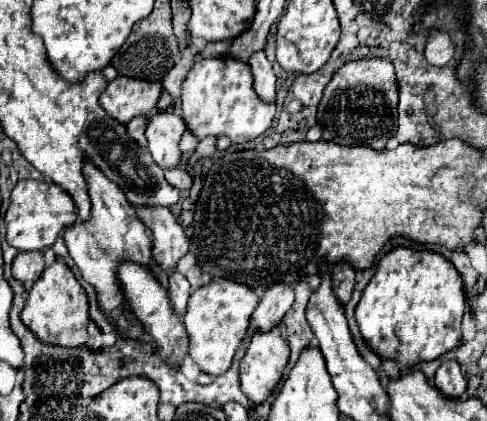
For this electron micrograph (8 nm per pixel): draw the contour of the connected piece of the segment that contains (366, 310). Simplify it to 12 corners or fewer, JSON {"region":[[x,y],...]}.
{"region":[[434,251],[384,255],[356,307],[400,371],[460,345],[466,297]]}

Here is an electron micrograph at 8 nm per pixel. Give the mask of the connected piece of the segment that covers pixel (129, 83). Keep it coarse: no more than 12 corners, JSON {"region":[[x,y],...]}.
{"region":[[116,77],[100,105],[116,121],[152,113],[160,83]]}

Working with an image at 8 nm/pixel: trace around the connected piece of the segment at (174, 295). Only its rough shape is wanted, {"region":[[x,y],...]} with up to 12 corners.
{"region":[[182,273],[170,275],[170,305],[178,317],[186,313],[190,283]]}

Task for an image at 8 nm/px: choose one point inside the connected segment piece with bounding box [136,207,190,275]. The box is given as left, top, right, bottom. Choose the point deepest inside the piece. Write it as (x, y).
(170, 242)

